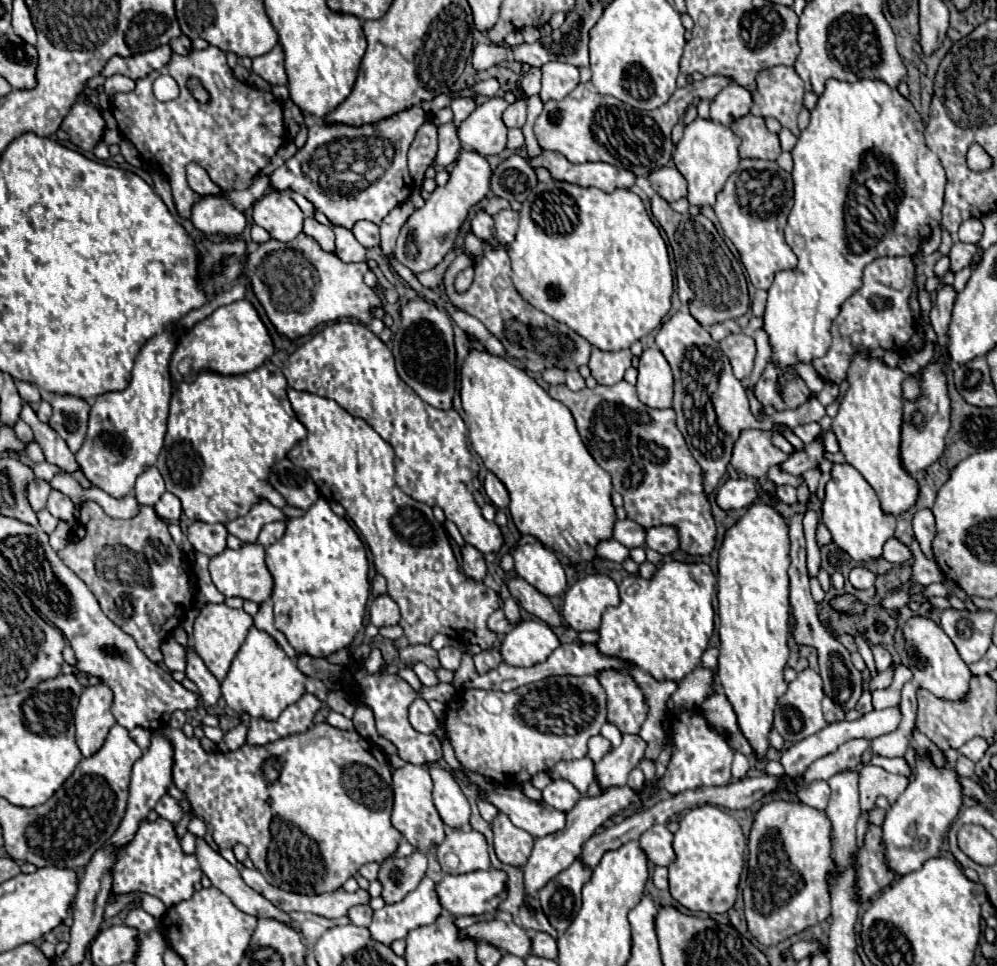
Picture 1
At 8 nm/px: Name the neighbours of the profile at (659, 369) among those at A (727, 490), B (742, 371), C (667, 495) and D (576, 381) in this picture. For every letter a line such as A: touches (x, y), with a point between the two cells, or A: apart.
A: apart
B: apart
C: touches (648, 405)
D: apart

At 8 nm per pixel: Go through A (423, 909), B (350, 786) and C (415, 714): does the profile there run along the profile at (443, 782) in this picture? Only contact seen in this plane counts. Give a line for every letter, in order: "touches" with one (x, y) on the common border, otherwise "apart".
A: apart
B: apart
C: apart

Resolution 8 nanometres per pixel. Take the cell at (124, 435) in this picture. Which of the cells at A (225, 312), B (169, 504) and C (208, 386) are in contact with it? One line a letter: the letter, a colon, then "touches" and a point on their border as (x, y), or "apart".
A: touches (172, 356)
B: apart
C: touches (166, 424)

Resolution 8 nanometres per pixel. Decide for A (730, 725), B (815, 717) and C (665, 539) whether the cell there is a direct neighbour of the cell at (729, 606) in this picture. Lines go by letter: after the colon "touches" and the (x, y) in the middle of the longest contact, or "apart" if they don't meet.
A: touches (732, 709)
B: touches (775, 705)
C: apart

